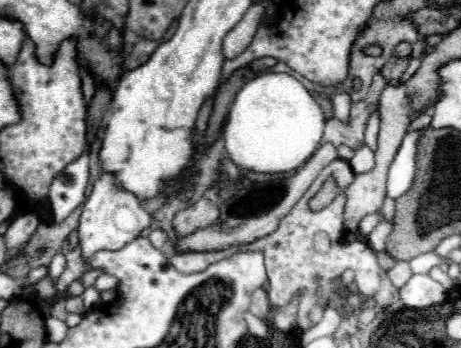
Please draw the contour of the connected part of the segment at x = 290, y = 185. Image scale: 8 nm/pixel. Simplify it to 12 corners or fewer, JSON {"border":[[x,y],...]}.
{"border":[[324,143],[280,181],[242,187],[216,225],[178,251],[216,251],[270,235],[318,173],[338,159]]}

